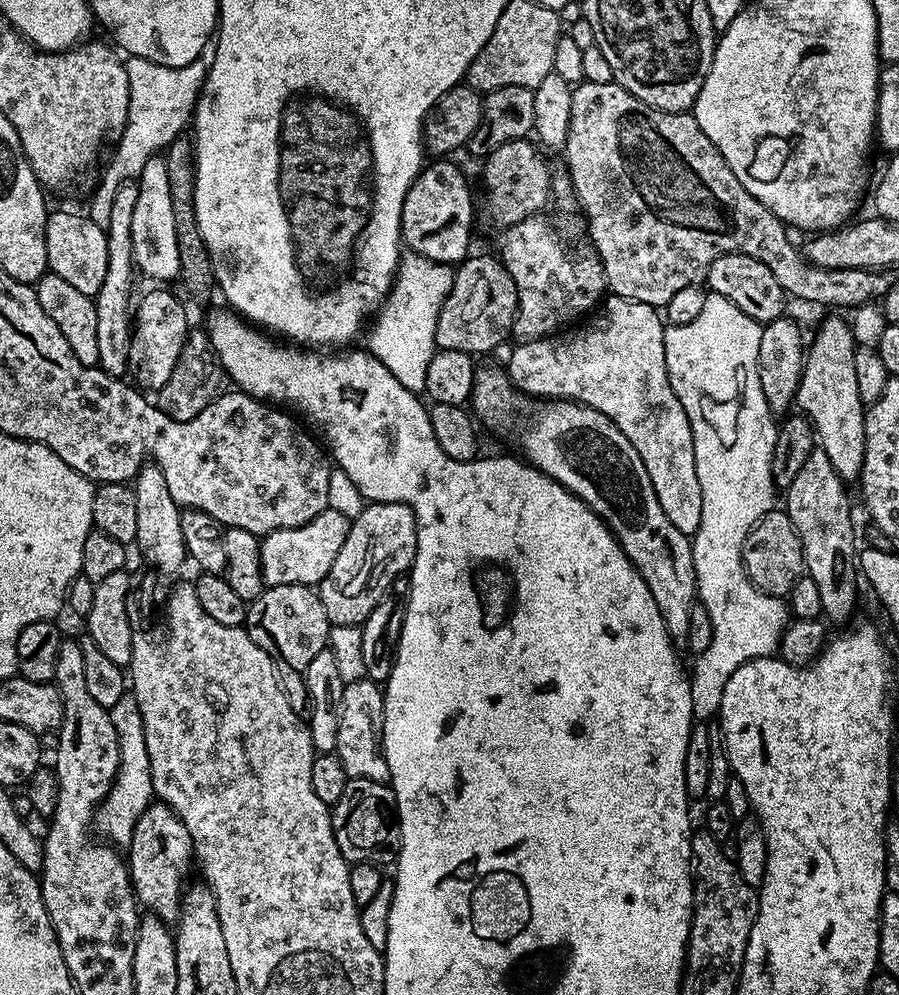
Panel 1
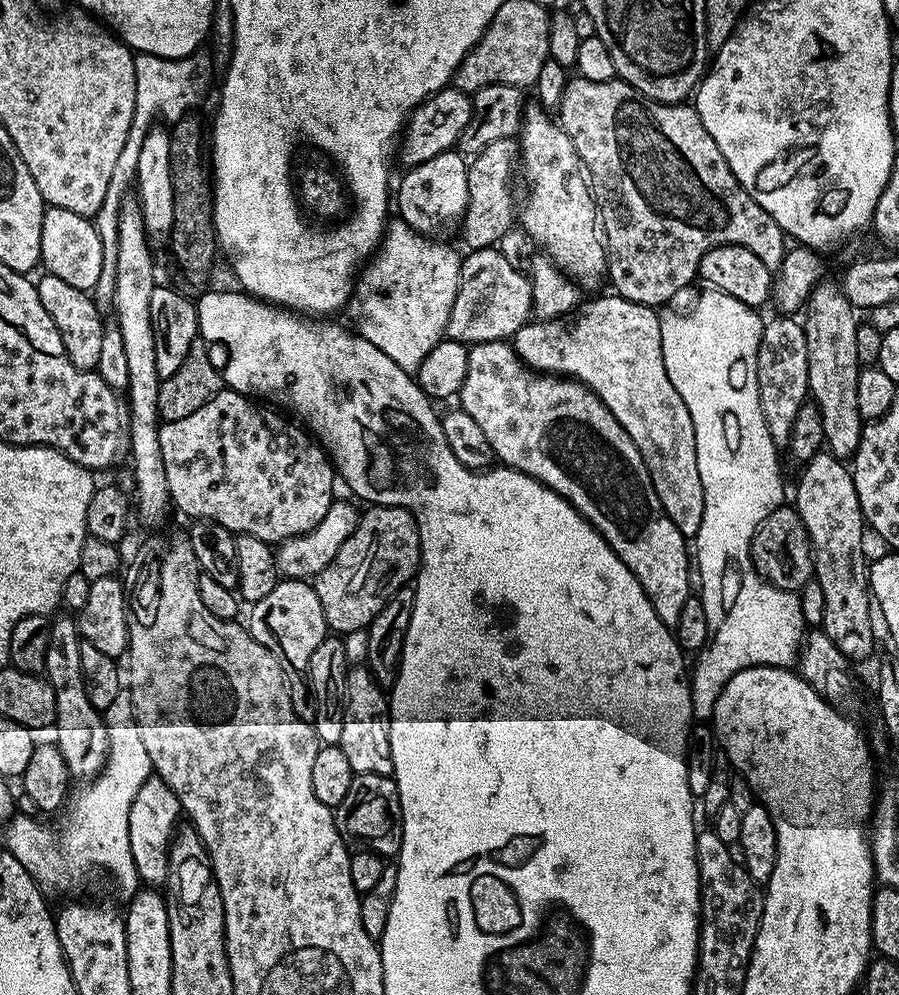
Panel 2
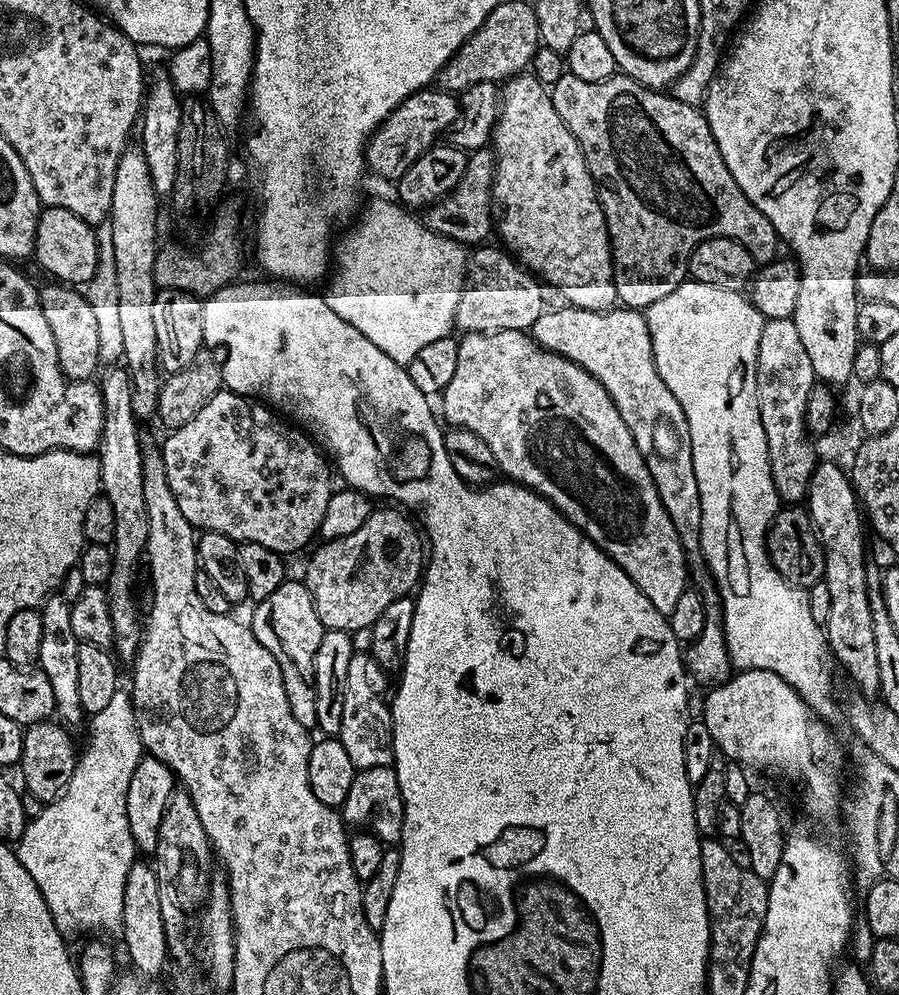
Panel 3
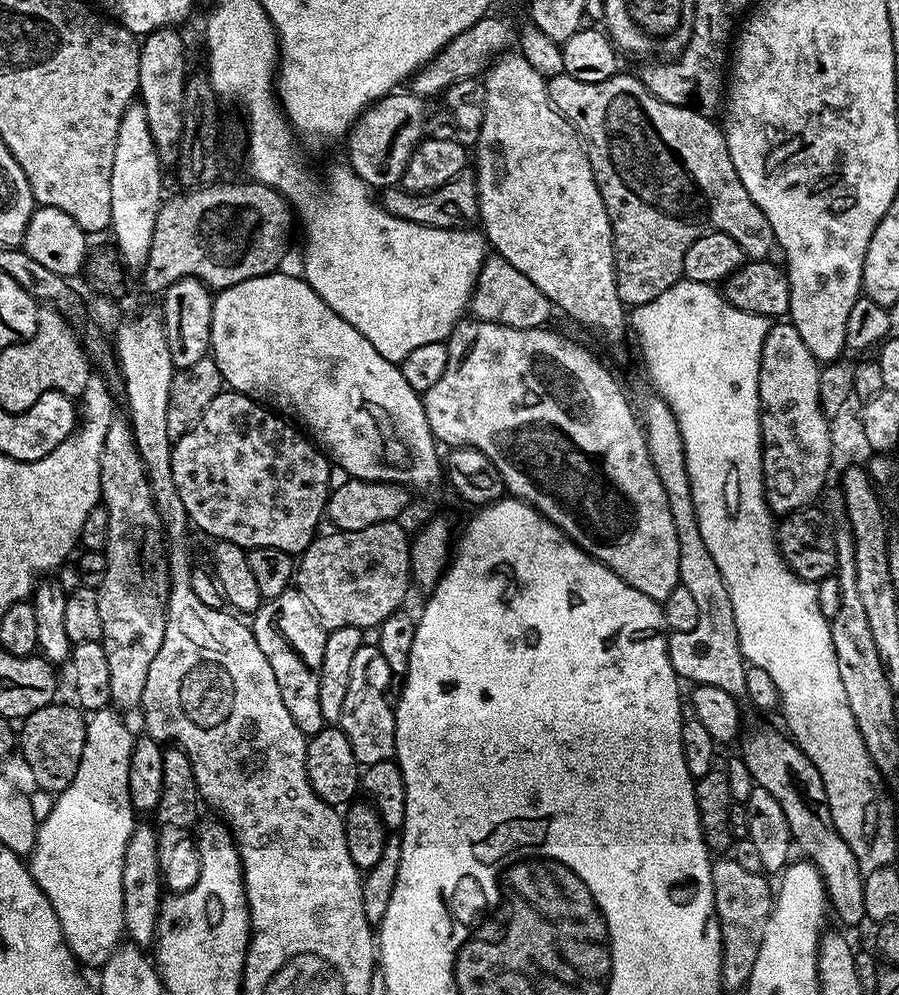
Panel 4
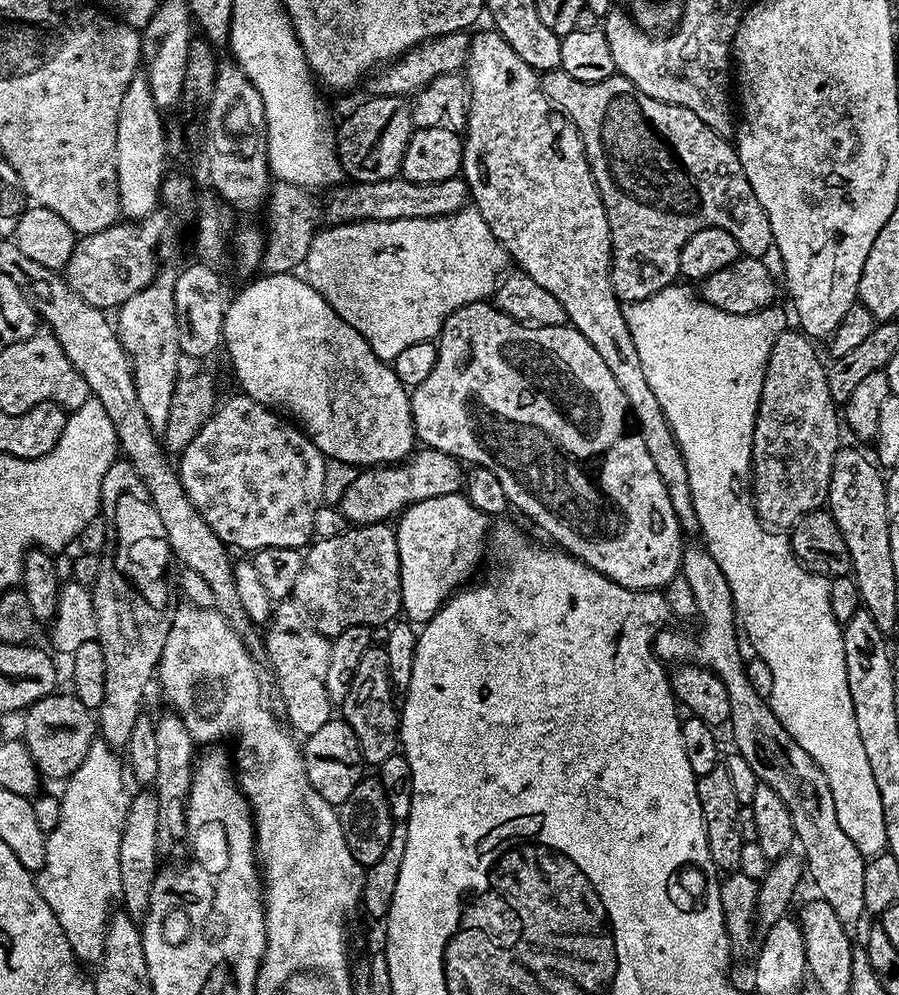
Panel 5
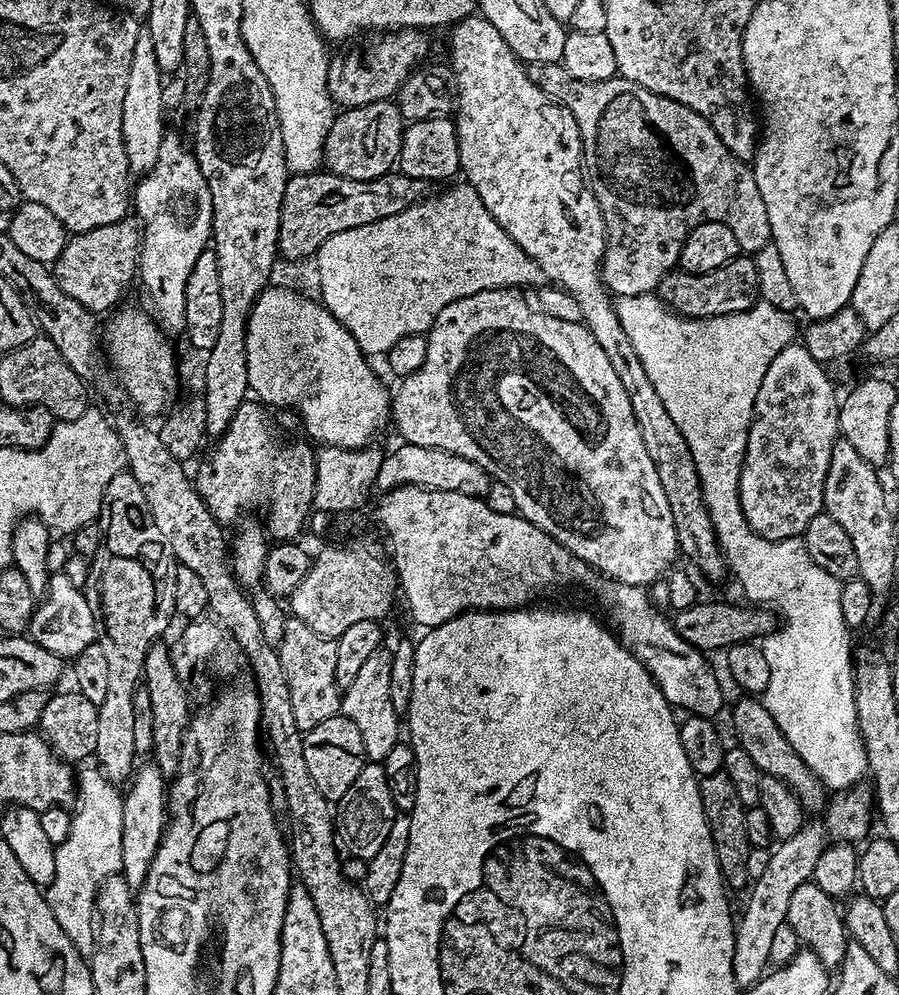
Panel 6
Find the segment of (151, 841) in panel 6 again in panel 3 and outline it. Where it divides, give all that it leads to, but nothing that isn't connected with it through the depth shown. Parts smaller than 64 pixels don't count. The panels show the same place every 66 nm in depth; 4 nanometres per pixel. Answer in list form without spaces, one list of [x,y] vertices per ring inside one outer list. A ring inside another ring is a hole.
[[[137,859],[126,874],[126,894],[122,894],[122,941],[133,969],[145,978],[156,978],[169,963],[166,926],[162,922],[162,901],[158,898],[158,878],[151,863]]]

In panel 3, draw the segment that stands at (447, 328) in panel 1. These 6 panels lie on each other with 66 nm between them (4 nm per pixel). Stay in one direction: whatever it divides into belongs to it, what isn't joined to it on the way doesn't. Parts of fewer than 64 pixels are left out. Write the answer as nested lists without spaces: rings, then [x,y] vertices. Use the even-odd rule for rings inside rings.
[[[477,247],[469,257],[464,288],[460,292],[455,327],[463,333],[529,331],[544,311],[541,283],[501,247]]]

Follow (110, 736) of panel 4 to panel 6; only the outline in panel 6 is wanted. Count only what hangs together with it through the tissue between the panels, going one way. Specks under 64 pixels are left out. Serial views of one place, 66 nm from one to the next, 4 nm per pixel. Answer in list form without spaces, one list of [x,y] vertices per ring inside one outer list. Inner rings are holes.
[[[91,767],[81,772],[79,769],[78,799],[71,813],[70,830],[66,840],[56,846],[54,878],[46,885],[50,914],[62,926],[62,934],[74,942],[74,950],[85,958],[91,957],[96,945],[96,895],[100,883],[117,875],[122,866],[124,797],[121,789],[101,774],[99,767]]]

